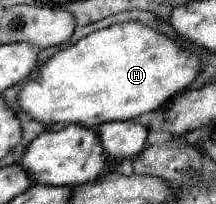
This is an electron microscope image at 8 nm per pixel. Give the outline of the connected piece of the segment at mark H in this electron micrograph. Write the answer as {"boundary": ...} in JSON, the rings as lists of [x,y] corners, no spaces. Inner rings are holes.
{"boundary":[[[141,22],[115,24],[97,30],[77,44],[55,52],[45,64],[39,66],[37,74],[29,78],[19,90],[19,108],[27,112],[33,120],[53,126],[53,124],[81,124],[87,128],[97,128],[103,122],[131,120],[145,112],[159,110],[175,94],[183,92],[199,74],[199,60],[195,54],[179,48],[167,36],[151,30]]]}

